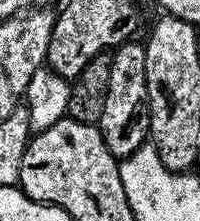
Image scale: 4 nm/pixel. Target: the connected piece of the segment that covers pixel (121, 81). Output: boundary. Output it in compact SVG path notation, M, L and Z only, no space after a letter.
M141 41L122 43L112 52L111 81L107 88L107 101L103 105L103 117L99 124L99 130L107 149L118 161L131 157L140 147L146 146L150 138L149 133L149 98L147 97L147 57L145 45Z

